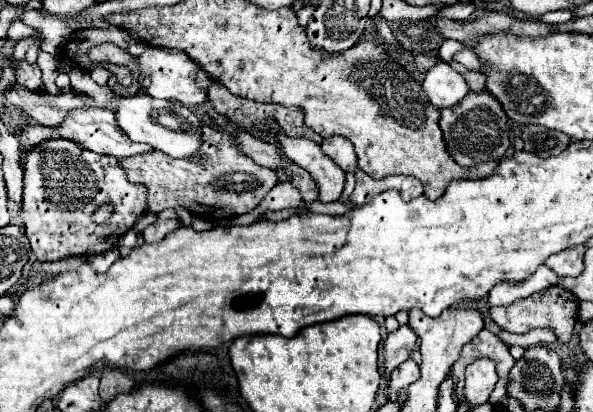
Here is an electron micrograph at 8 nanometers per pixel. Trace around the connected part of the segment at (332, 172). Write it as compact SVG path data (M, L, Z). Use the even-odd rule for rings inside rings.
M271 124L271 132L275 132L275 140L281 144L281 152L301 168L305 168L313 180L319 184L319 200L335 202L343 192L345 172L323 154L321 146L307 138L289 138L279 132L277 124Z

